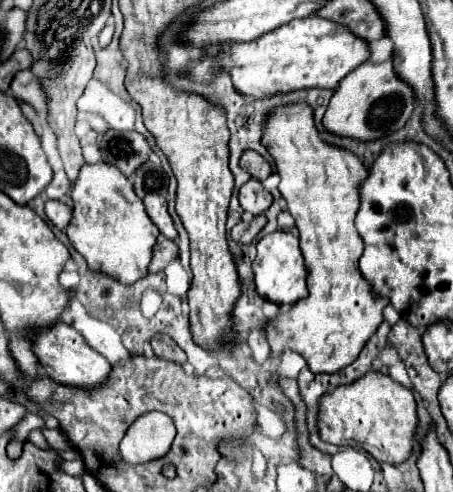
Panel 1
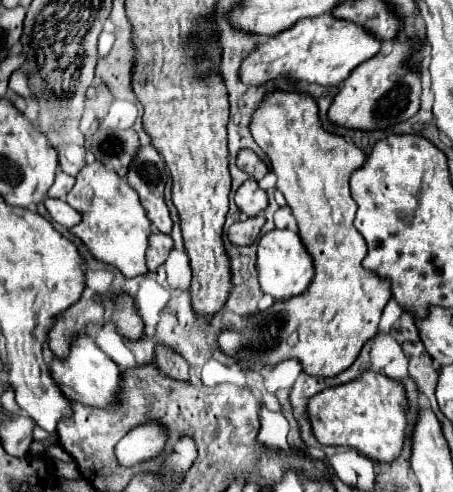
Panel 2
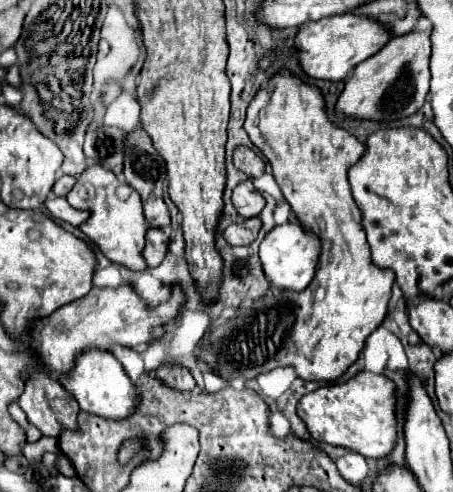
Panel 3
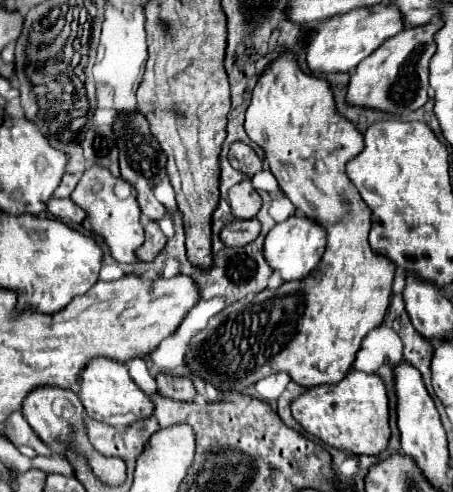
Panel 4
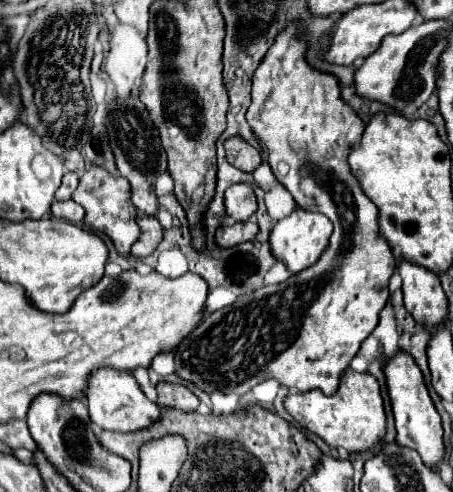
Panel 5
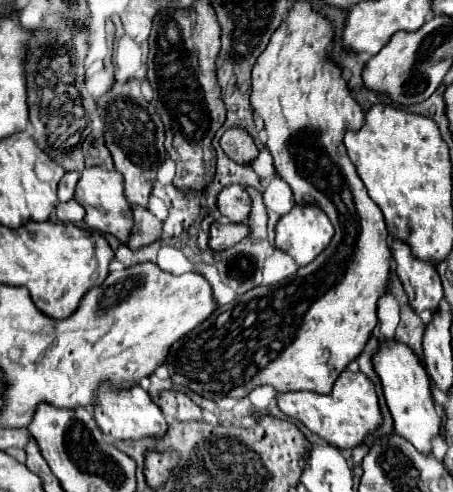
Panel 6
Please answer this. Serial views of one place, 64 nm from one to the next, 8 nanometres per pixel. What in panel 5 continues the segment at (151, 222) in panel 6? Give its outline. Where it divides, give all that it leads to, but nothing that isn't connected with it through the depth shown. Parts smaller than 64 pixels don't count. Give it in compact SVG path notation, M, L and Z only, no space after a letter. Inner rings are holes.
M138 214L138 226L140 226L140 238L136 240L136 246L132 246L132 256L148 256L154 252L154 248L162 240L162 226L154 216Z

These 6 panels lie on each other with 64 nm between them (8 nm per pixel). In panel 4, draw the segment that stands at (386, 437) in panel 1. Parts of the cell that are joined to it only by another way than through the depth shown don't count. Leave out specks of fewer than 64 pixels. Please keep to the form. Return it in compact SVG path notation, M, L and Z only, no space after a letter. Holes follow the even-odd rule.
M350 370L344 380L336 386L314 386L296 396L290 404L294 420L312 436L322 440L324 444L340 450L348 450L350 454L380 454L388 446L390 426L388 426L388 396L386 386L376 374L366 374L358 370Z

